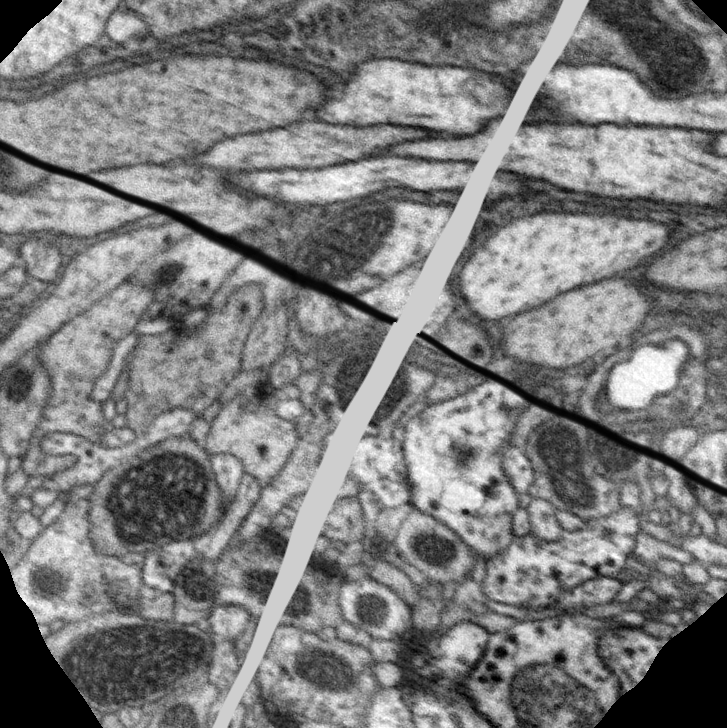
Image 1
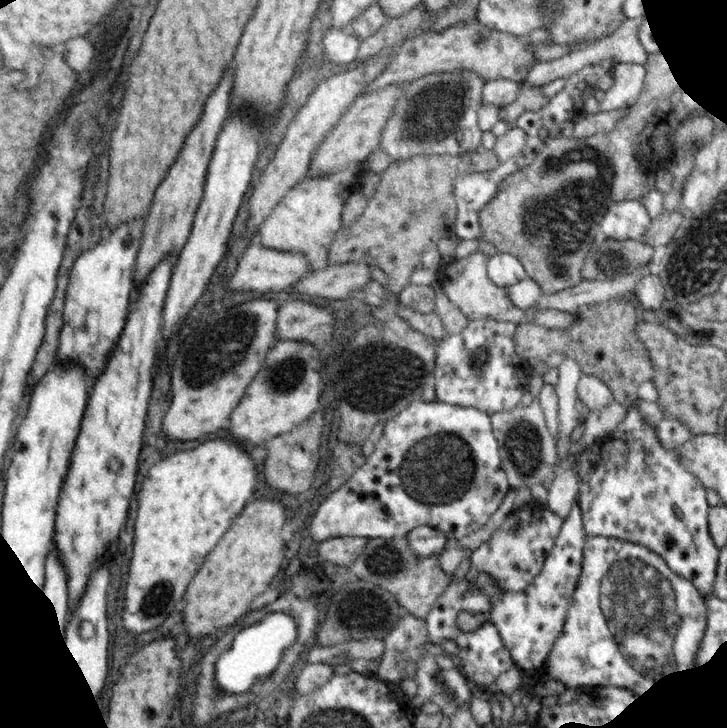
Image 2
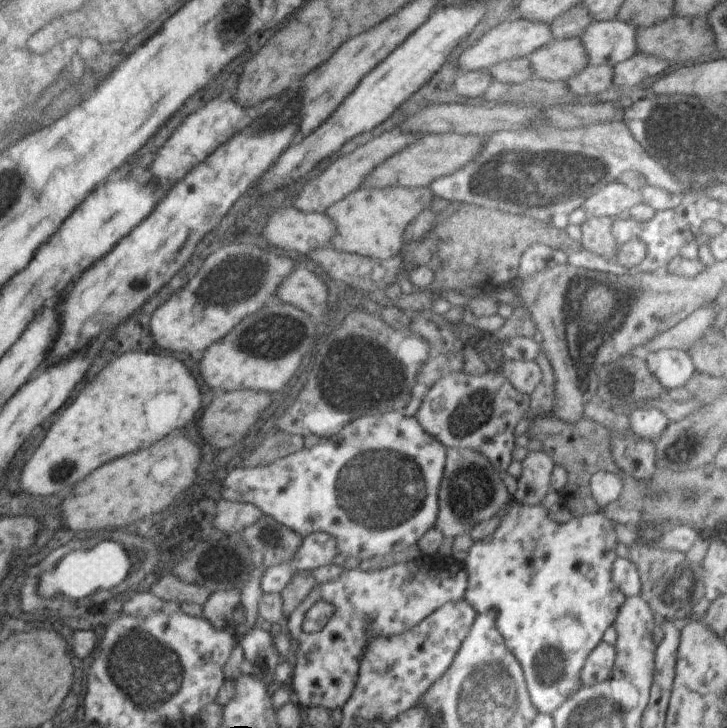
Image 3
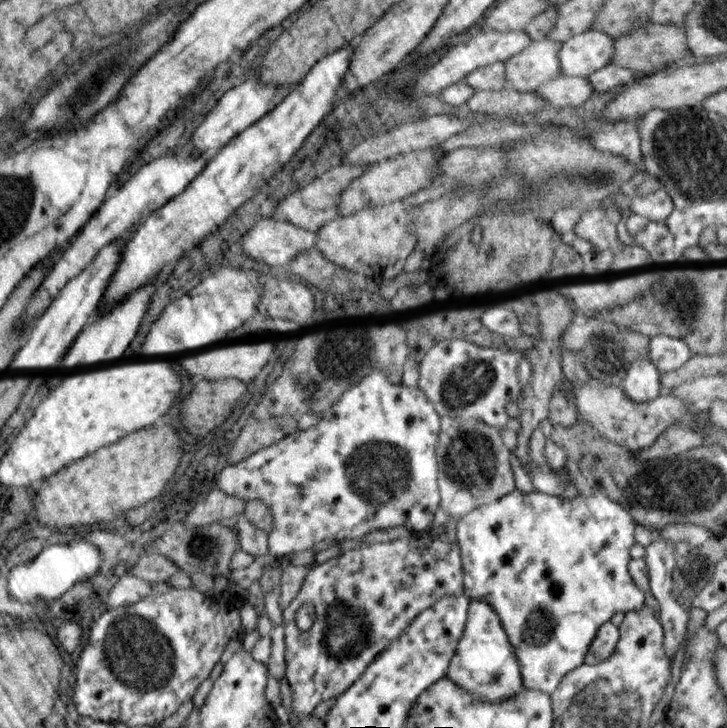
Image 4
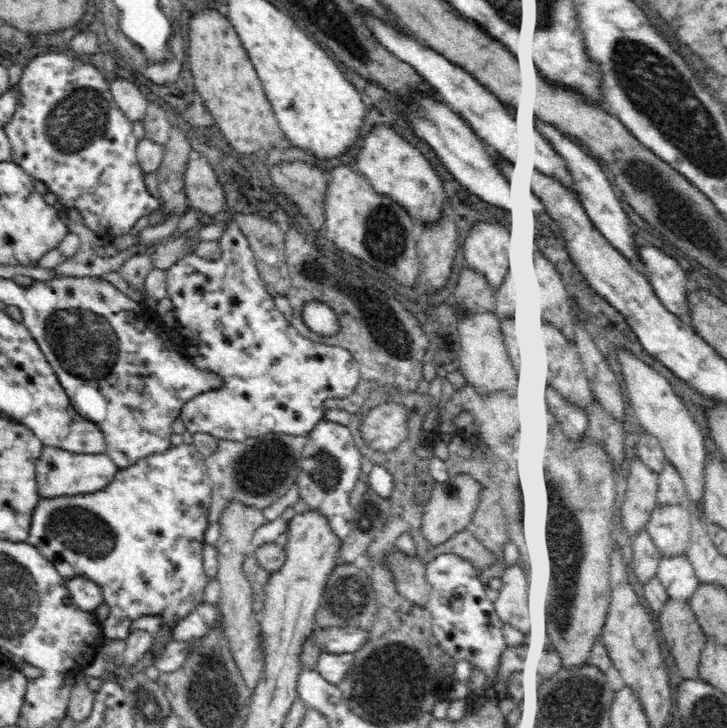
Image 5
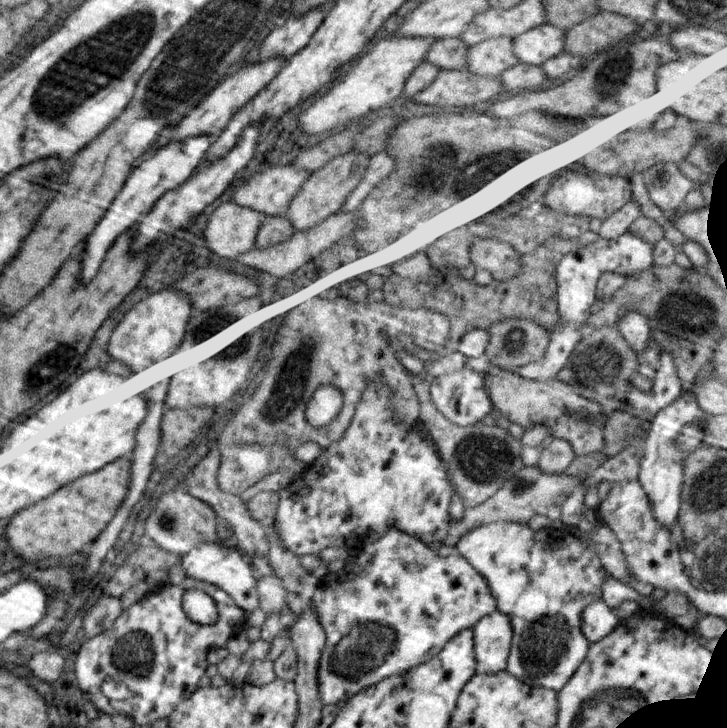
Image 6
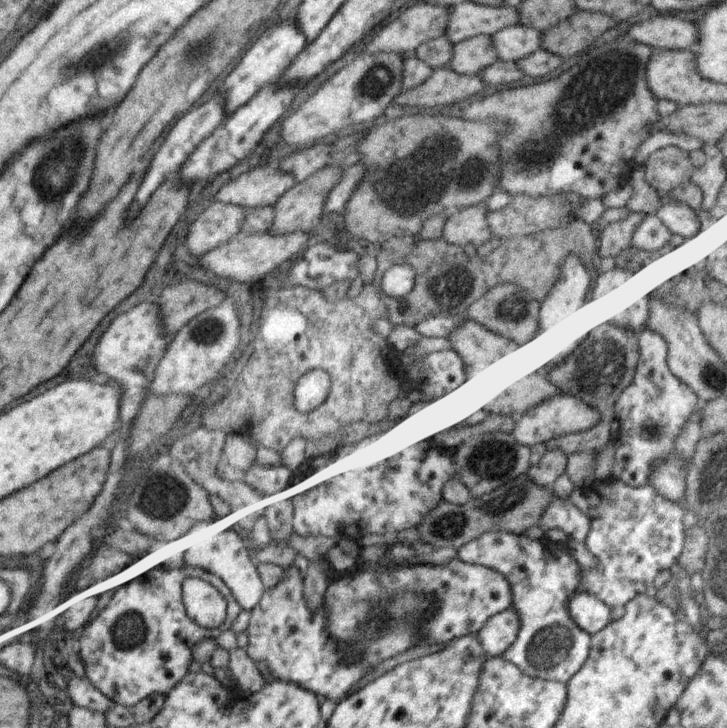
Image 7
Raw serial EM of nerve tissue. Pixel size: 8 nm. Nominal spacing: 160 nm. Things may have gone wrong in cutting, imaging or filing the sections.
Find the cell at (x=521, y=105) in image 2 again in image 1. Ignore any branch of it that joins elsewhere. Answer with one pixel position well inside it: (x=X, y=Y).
(x=76, y=356)

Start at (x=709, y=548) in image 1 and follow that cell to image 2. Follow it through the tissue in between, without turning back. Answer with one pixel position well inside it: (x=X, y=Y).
(x=450, y=689)

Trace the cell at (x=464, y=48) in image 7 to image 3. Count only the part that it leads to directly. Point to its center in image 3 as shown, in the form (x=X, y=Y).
(x=563, y=59)

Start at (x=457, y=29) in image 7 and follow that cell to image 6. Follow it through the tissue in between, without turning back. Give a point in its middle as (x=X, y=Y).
(x=495, y=22)

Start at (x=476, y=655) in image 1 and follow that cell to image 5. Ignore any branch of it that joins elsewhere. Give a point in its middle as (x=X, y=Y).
(x=140, y=542)

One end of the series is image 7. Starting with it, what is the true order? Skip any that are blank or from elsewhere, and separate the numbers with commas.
7, 6, 5, 4, 3, 2, 1

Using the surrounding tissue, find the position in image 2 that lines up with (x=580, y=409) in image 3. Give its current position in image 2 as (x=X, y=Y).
(x=574, y=297)

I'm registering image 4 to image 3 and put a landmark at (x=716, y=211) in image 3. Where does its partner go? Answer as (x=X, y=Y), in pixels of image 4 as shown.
(x=718, y=225)

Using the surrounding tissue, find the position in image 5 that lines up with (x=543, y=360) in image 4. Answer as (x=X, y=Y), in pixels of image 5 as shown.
(x=336, y=545)

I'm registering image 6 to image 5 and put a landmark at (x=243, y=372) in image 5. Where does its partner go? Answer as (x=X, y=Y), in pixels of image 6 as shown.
(x=382, y=491)

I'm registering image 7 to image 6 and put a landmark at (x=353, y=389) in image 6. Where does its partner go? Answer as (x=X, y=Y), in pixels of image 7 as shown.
(x=344, y=372)

